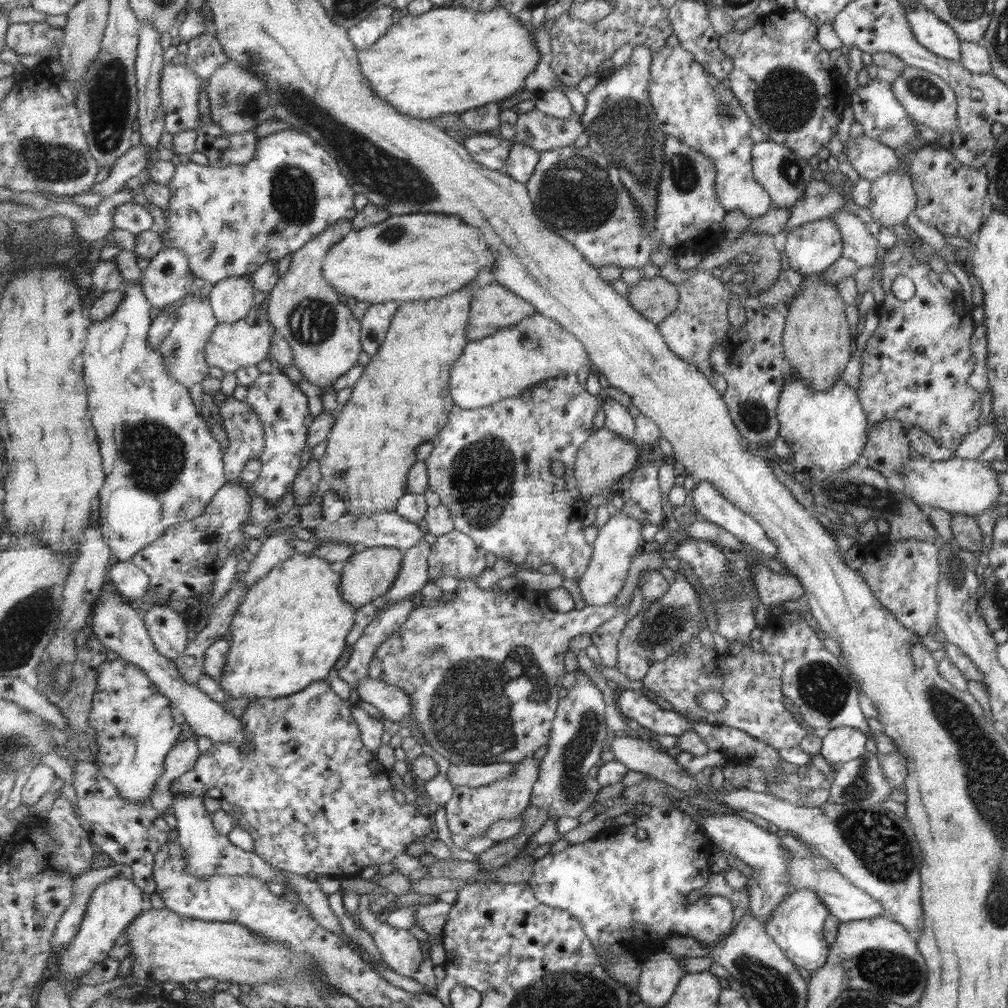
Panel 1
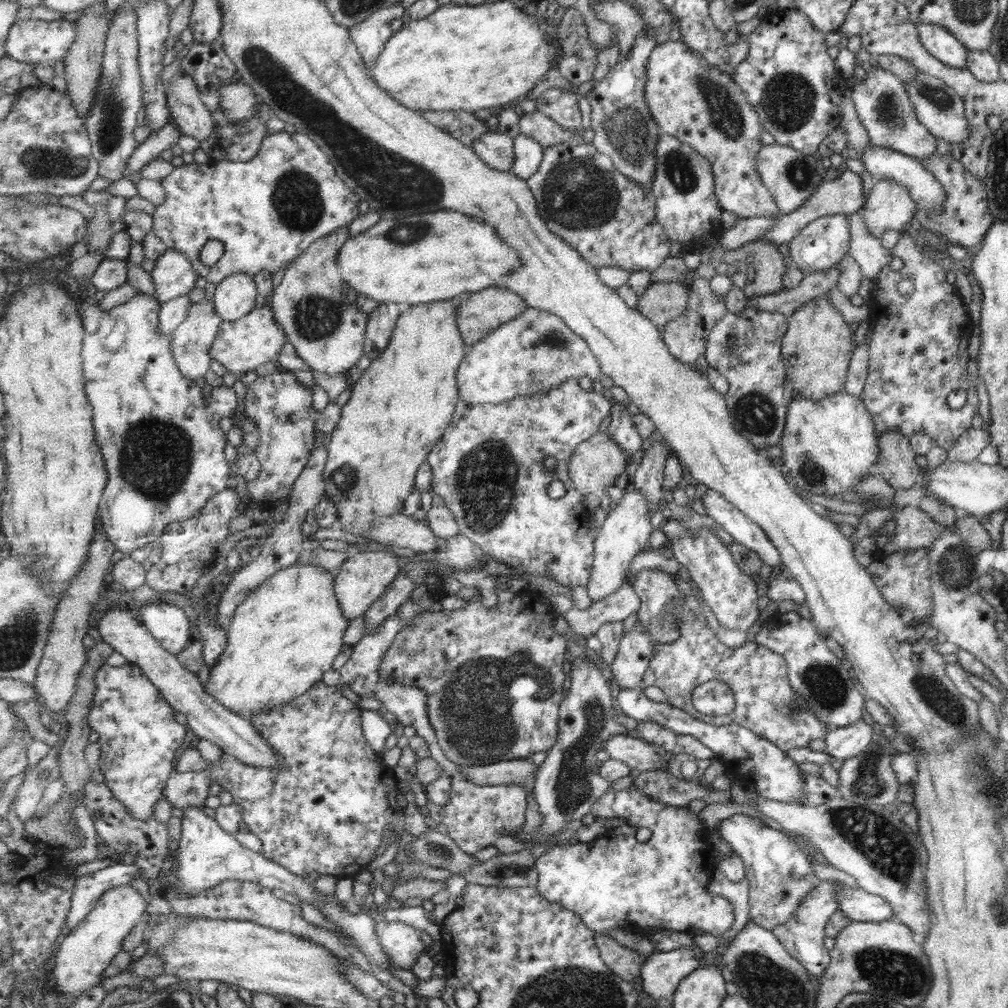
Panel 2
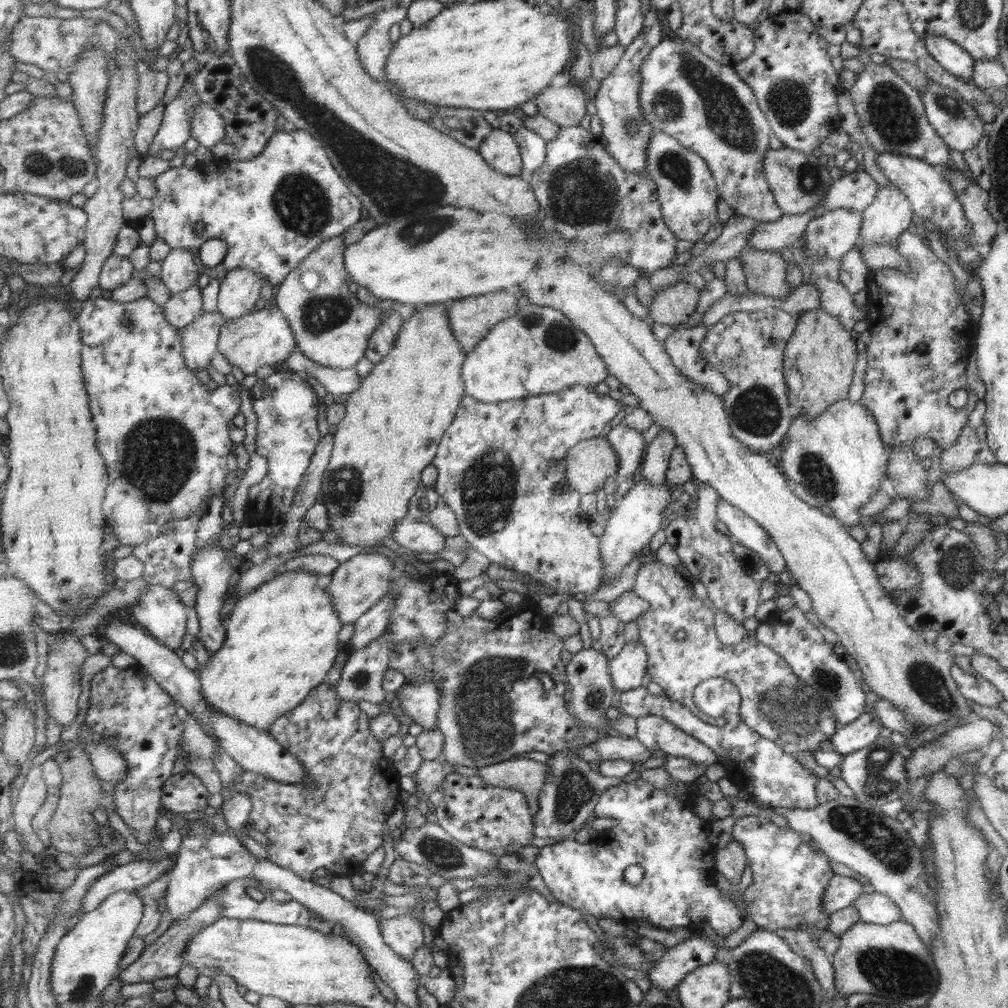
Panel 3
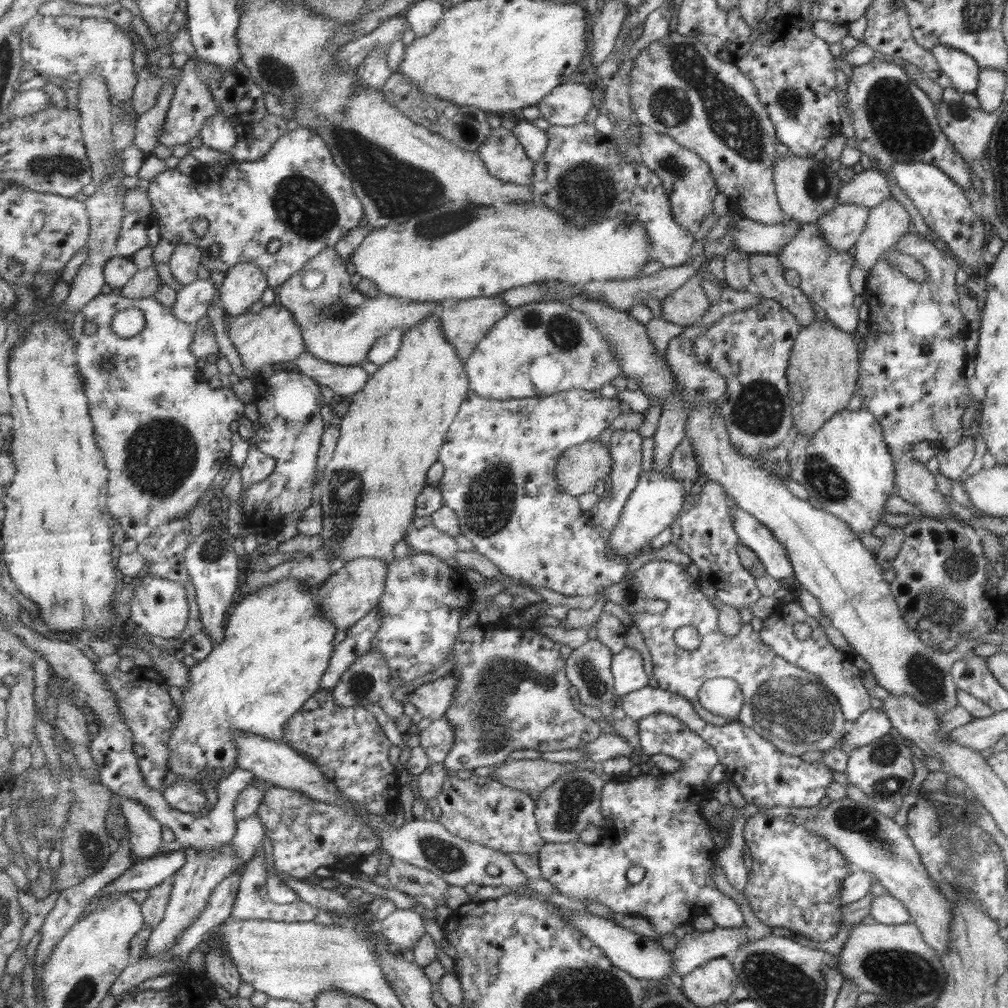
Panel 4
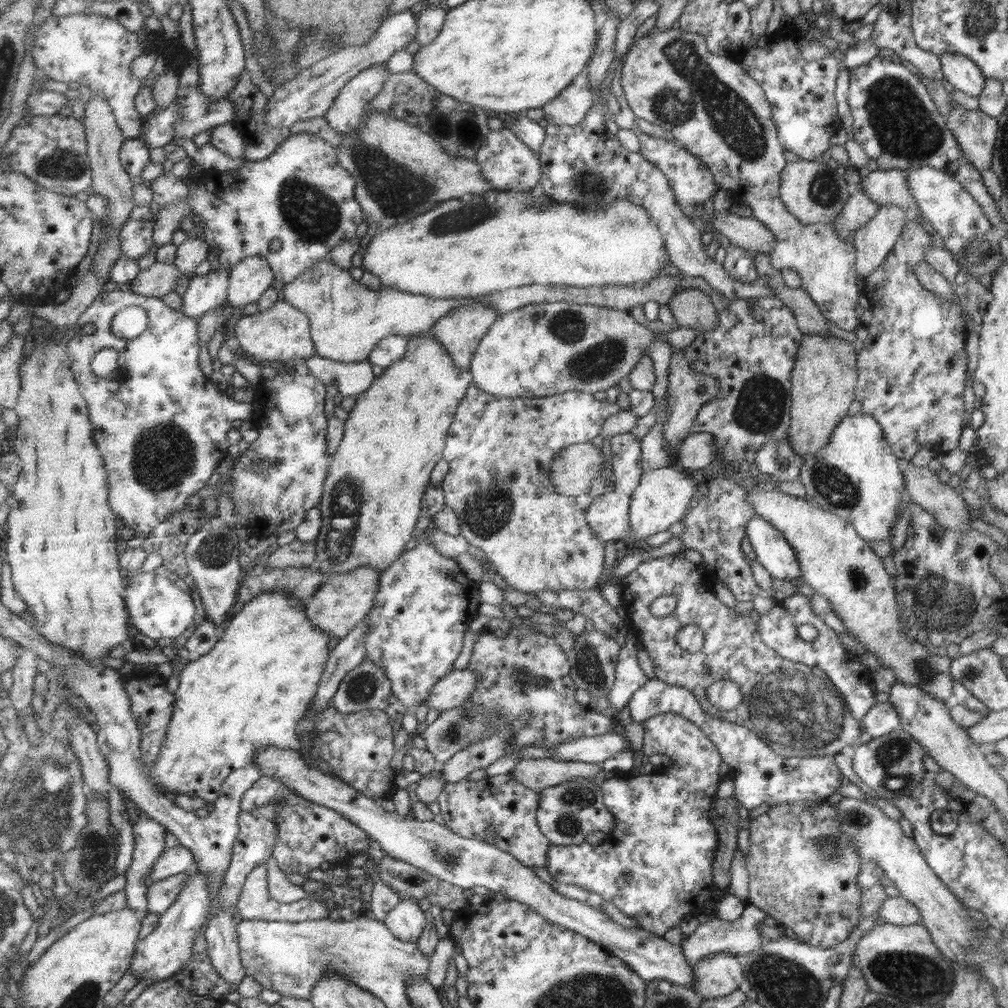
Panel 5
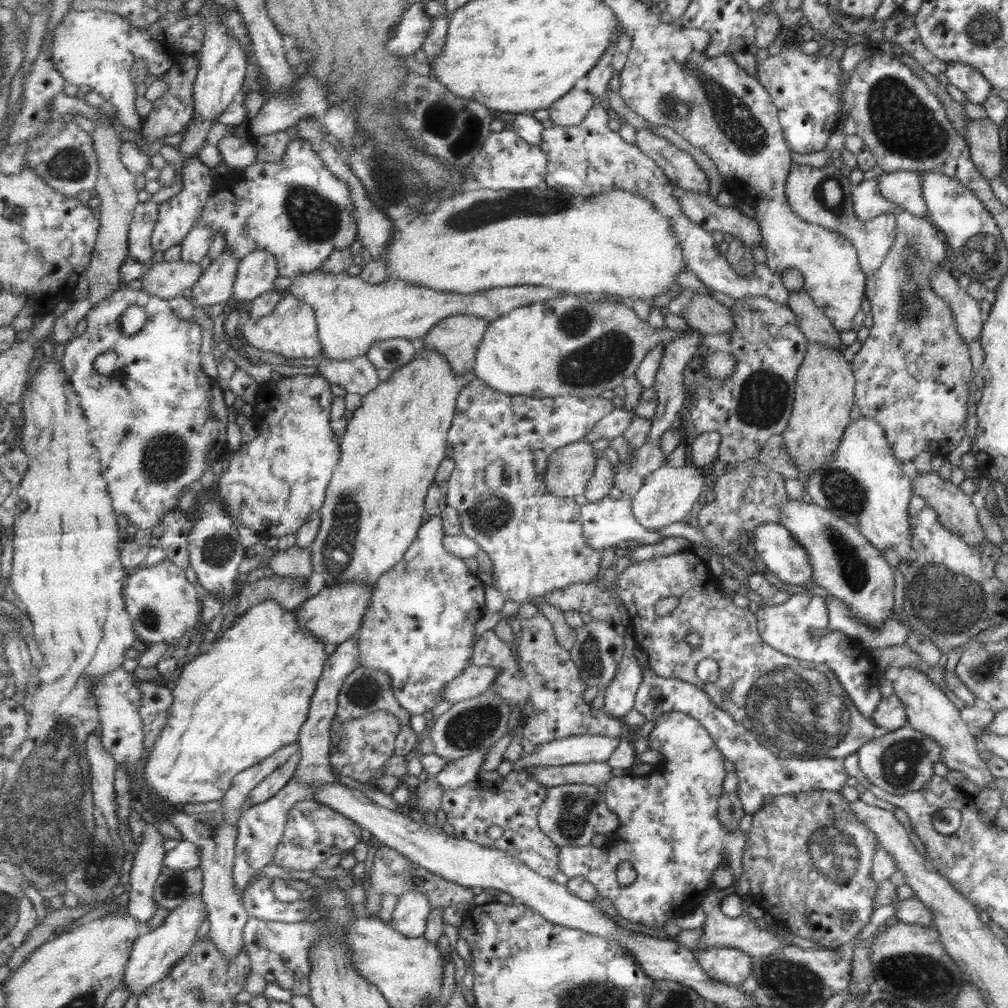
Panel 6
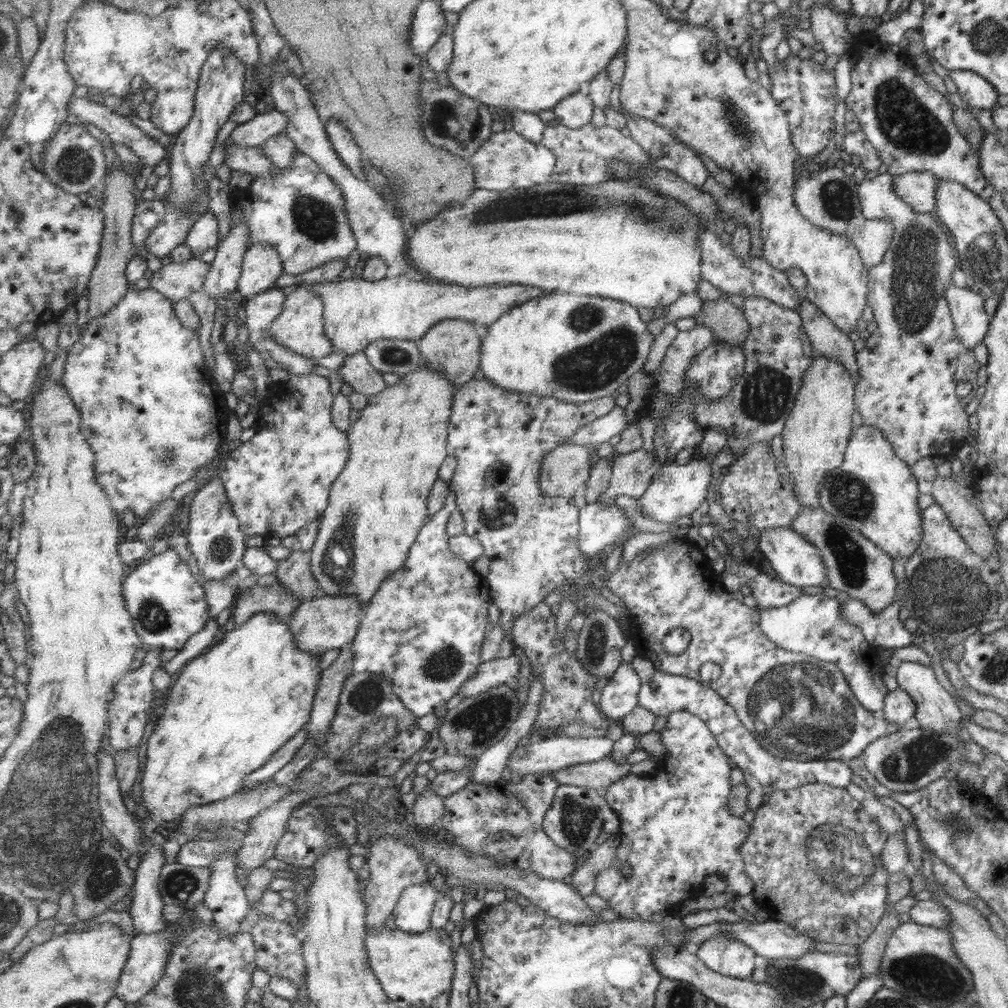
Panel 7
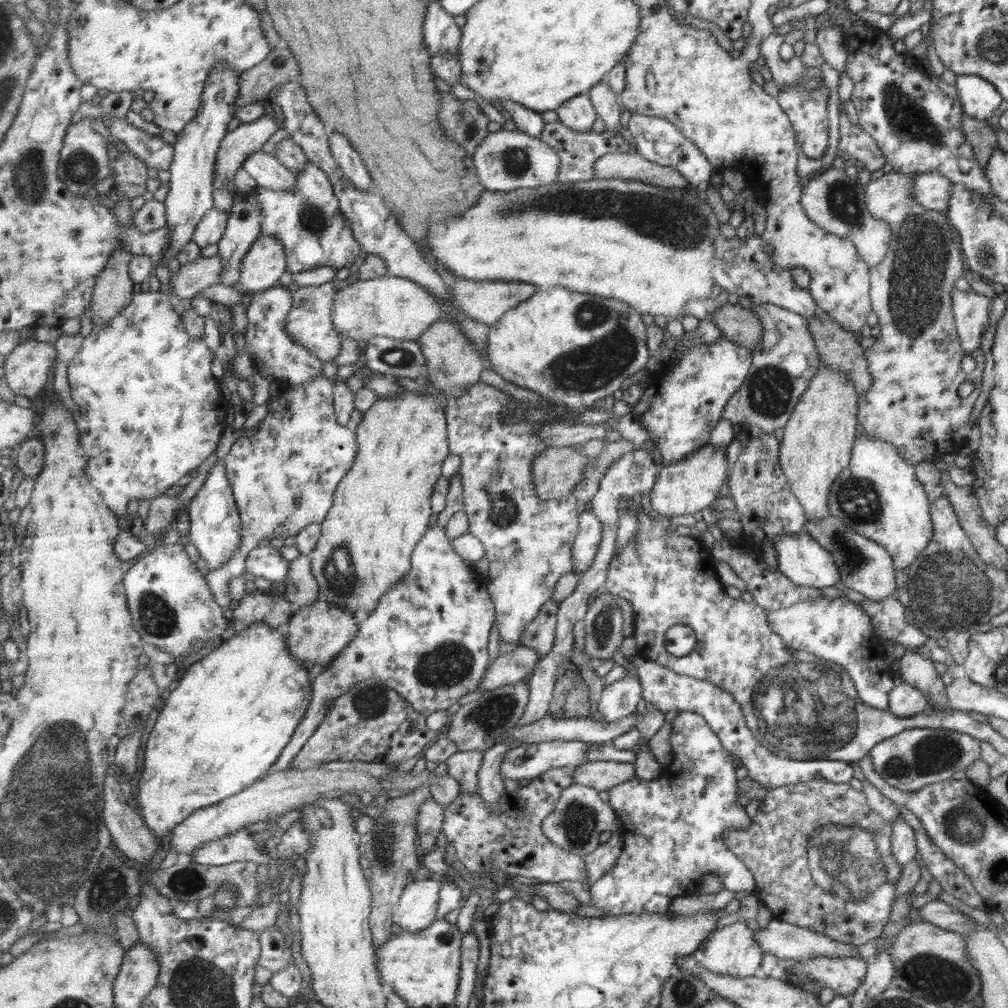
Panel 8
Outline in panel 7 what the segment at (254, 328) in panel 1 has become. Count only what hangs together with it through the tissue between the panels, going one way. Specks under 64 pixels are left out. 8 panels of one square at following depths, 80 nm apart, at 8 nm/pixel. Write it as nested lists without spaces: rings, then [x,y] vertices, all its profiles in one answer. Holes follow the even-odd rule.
[[[296,285],[287,292],[287,302],[283,314],[271,324],[269,335],[279,345],[290,348],[293,352],[301,354],[309,359],[320,359],[329,356],[335,351],[333,343],[327,339],[327,328],[325,323],[325,303],[321,296],[307,285]]]

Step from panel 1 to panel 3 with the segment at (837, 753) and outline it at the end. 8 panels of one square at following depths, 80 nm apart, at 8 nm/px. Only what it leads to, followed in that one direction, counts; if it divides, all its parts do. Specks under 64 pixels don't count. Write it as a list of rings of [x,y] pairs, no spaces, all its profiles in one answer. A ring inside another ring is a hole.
[[[863,712],[854,721],[835,729],[828,741],[832,749],[844,757],[869,746],[877,738],[879,729],[882,728],[882,724],[871,712]]]

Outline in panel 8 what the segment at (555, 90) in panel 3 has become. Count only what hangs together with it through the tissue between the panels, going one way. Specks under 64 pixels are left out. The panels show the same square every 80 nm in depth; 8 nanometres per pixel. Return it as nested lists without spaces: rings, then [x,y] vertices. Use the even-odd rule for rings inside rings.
[[[584,94],[567,101],[556,111],[559,121],[579,132],[591,131],[598,115],[590,96]]]

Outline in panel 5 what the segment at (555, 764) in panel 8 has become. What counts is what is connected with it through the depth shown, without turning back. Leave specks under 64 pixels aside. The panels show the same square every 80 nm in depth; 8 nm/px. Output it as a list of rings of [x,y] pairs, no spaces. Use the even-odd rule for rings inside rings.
[[[618,733],[583,737],[571,742],[564,742],[549,749],[551,758],[558,761],[583,761],[604,763],[625,748],[626,738]]]

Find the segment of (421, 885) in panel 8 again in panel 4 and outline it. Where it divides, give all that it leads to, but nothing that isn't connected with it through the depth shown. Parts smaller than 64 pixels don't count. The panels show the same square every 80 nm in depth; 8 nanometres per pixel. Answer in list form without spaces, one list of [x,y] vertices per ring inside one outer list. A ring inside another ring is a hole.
[[[410,909],[395,910],[378,925],[391,942],[412,951],[425,936],[425,919]]]

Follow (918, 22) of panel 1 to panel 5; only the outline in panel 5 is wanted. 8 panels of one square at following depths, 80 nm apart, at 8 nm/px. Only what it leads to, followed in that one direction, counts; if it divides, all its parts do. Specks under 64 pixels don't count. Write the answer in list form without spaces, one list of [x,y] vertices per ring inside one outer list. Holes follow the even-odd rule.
[[[941,53],[938,59],[944,79],[955,90],[979,98],[985,78],[974,62],[957,53]]]

